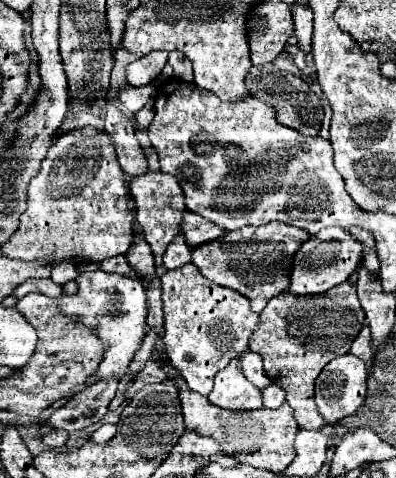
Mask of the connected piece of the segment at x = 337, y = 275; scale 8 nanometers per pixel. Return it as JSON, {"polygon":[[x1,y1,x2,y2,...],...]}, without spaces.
{"polygon":[[327,227,319,233,311,235,307,241,299,245,299,249,293,255,291,263,291,275,289,275,289,287,287,293,293,295,313,295,313,293,325,293,331,287,343,283,357,263,361,261,361,243,357,243,345,229,341,227]]}

